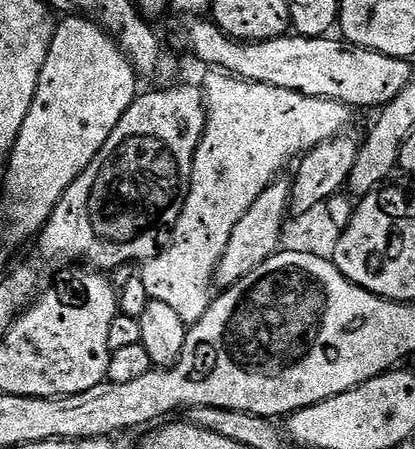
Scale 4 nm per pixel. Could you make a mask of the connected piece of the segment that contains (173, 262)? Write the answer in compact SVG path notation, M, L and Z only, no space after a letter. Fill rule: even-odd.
M223 71L205 73L208 74L204 77L202 92L208 118L194 155L186 203L160 254L143 262L138 273L142 283L146 283L149 298L158 303L167 303L189 327L202 319L202 315L206 315L206 311L212 306L216 268L226 251L226 243L229 242L229 235L234 231L238 219L242 219L242 215L246 215L246 211L254 207L254 199L258 199L258 195L262 195L262 191L266 191L266 187L270 187L283 174L280 172L288 164L291 166L294 159L309 153L314 147L318 147L318 143L341 136L354 116L353 110L341 101L302 95L298 91L286 91L286 87L270 87L266 83L242 81L239 77Z

